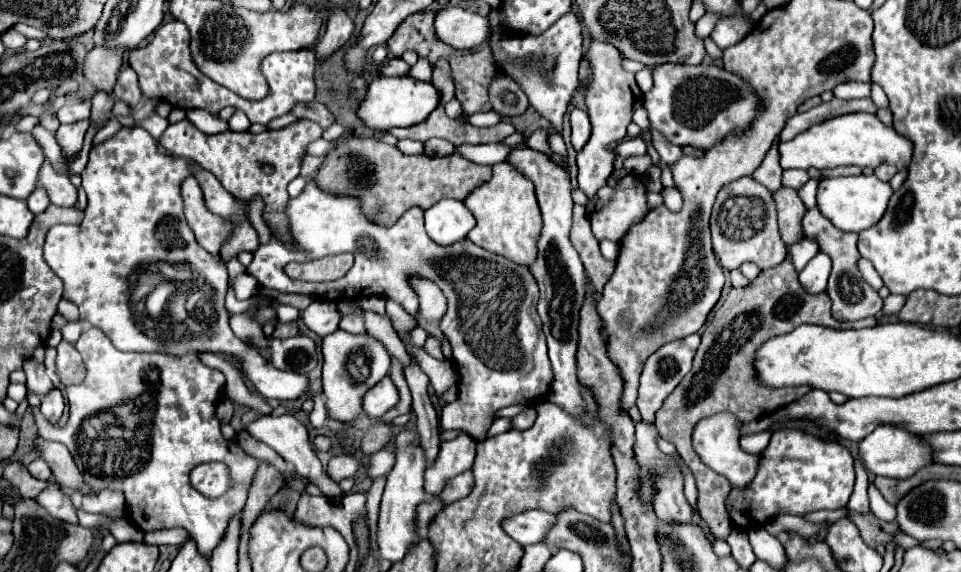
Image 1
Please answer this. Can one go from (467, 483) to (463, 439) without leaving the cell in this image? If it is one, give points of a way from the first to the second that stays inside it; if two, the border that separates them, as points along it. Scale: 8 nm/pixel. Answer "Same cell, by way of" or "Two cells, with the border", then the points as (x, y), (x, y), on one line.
Two cells, with the border (436, 498), (437, 495), (440, 495), (440, 492), (445, 488), (445, 485), (451, 479), (454, 479), (457, 475), (464, 473), (467, 470), (470, 470)

